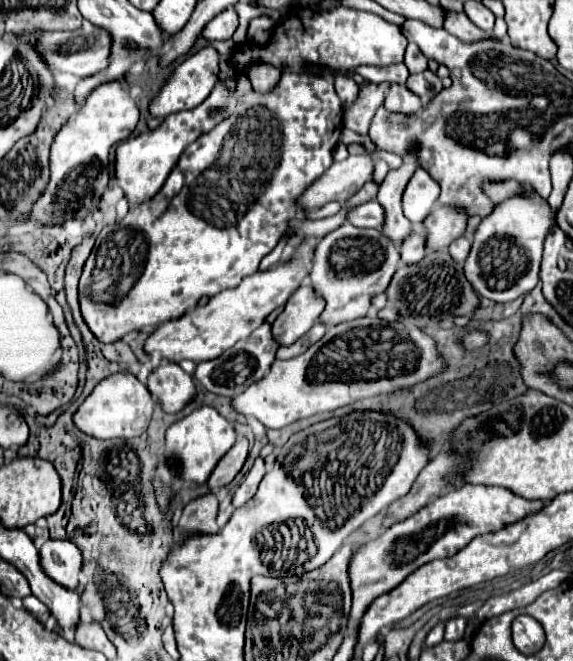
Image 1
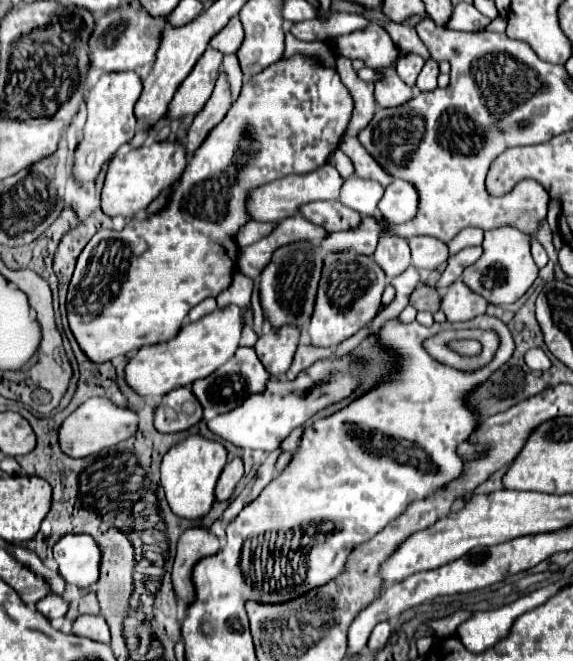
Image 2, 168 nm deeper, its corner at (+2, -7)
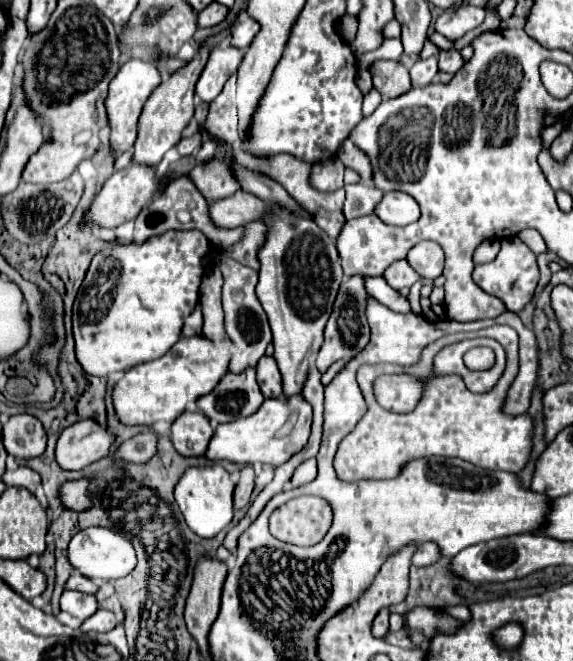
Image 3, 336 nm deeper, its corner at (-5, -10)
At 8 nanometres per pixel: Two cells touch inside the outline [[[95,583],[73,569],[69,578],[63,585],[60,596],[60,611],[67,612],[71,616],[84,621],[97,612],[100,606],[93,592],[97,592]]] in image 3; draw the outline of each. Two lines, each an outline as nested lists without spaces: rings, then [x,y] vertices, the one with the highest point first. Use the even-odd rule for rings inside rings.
[[[73,569],[68,580],[65,581],[65,584],[63,585],[63,591],[77,591],[84,592],[86,594],[93,594],[93,592],[97,592],[95,585],[96,584],[93,584],[89,578],[81,575],[80,572]]]
[[[63,591],[60,596],[60,611],[84,621],[97,612],[100,606],[95,595],[77,591]]]

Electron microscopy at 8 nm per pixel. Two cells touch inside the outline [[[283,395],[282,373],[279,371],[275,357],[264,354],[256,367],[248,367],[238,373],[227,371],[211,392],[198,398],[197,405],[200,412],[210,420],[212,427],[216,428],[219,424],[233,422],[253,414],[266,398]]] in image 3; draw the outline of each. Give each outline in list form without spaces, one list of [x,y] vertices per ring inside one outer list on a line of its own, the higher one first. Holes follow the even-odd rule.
[[[264,354],[256,365],[256,379],[266,398],[282,397],[283,378],[276,364],[275,357]]]
[[[248,367],[238,373],[227,371],[211,392],[198,398],[197,405],[200,412],[210,420],[212,427],[216,428],[219,424],[233,422],[253,414],[265,400],[266,397],[260,392],[256,379],[256,367]]]

